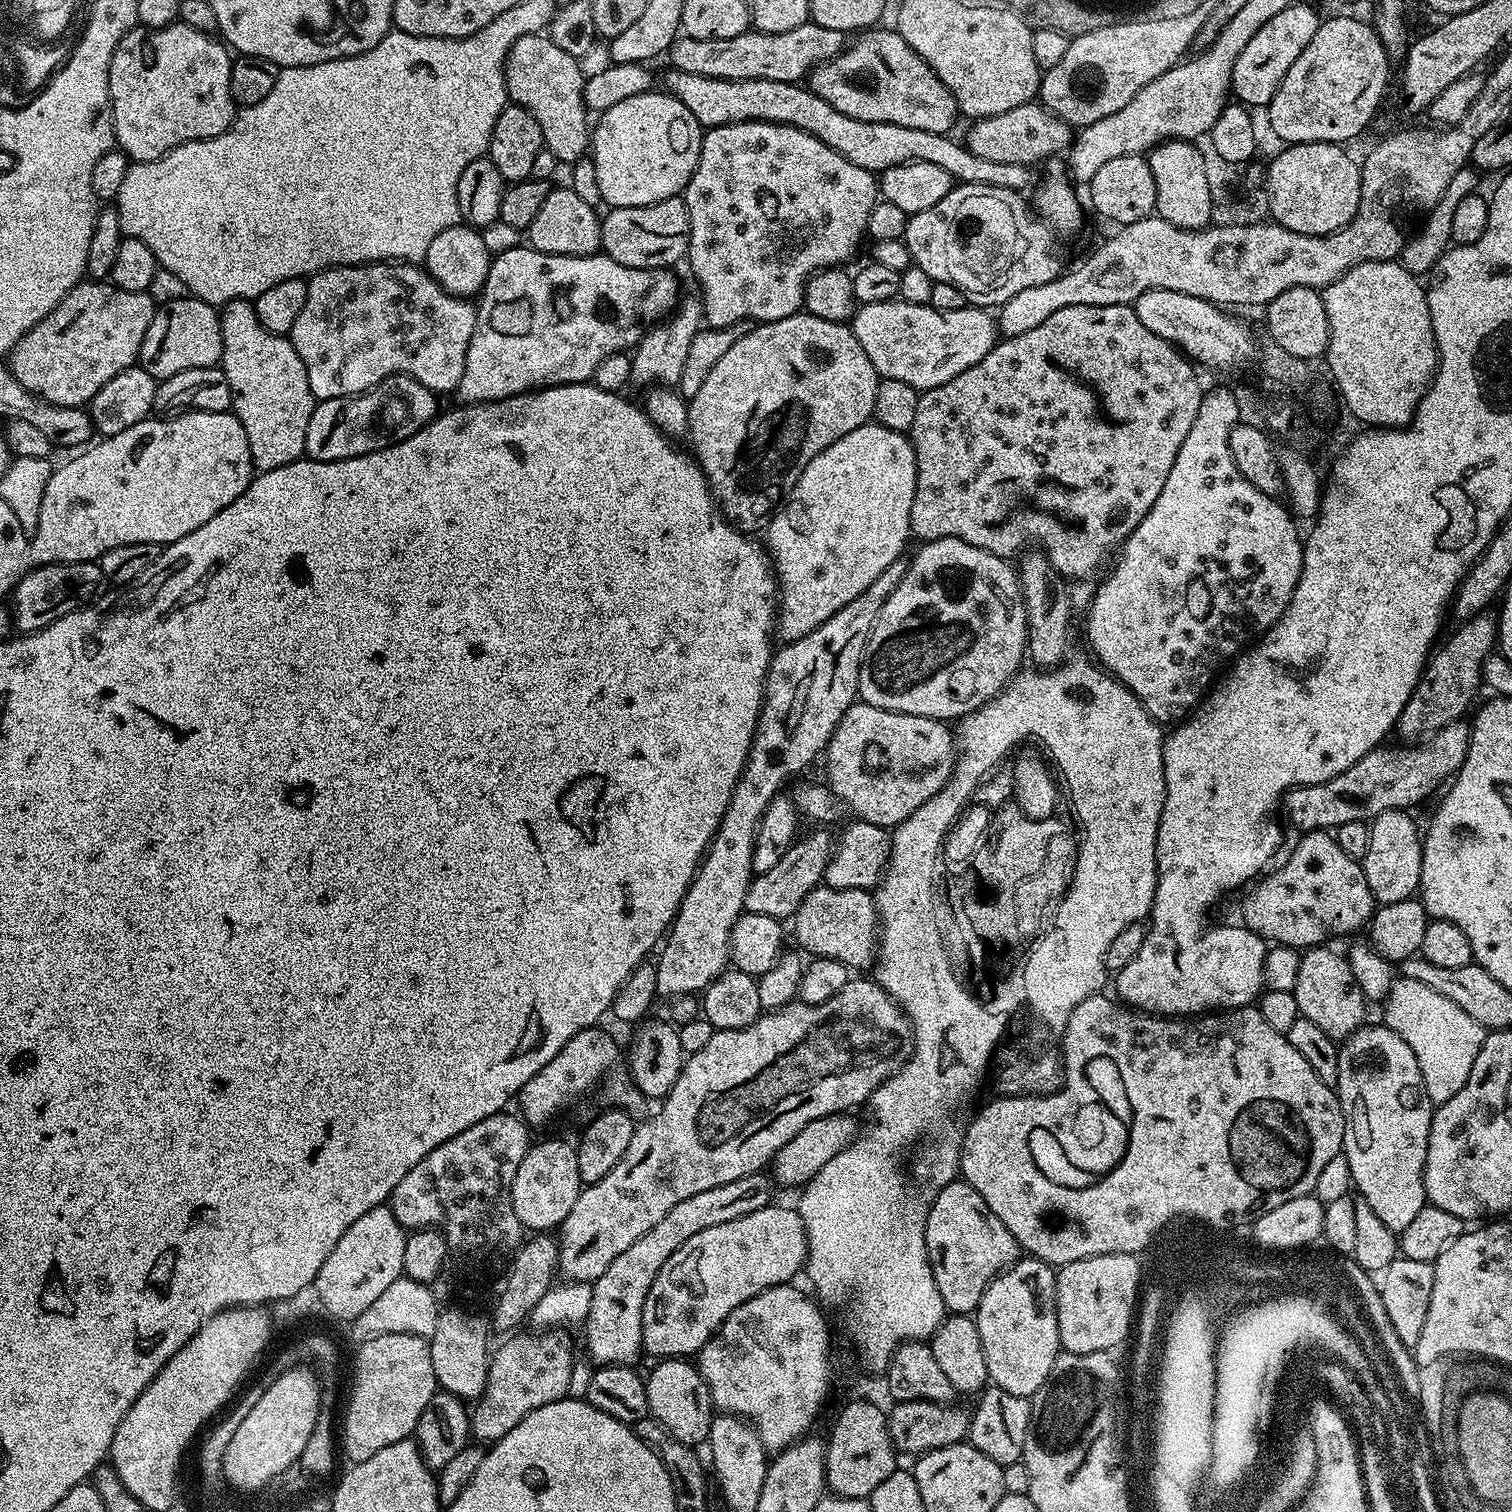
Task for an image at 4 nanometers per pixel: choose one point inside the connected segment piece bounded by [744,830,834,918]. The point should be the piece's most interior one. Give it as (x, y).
(778, 892)

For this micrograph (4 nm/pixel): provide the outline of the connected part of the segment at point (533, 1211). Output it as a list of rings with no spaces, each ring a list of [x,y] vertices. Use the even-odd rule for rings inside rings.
[[[544,1140],[541,1144],[533,1143],[518,1166],[518,1174],[514,1174],[512,1183],[514,1214],[521,1226],[525,1229],[532,1228],[528,1230],[533,1233],[540,1234],[545,1230],[559,1229],[560,1225],[564,1223],[566,1214],[570,1214],[570,1210],[574,1210],[574,1202],[578,1198],[581,1187],[575,1143],[567,1144],[564,1140]]]

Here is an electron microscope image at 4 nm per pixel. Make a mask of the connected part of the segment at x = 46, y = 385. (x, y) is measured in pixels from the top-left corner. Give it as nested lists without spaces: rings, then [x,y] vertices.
[[[91,278],[85,279],[68,291],[66,298],[62,298],[62,302],[58,302],[58,306],[54,310],[50,310],[50,314],[46,314],[46,318],[42,318],[42,322],[27,332],[26,335],[11,350],[7,357],[6,363],[12,369],[12,377],[20,383],[21,388],[25,388],[27,392],[33,392],[35,396],[45,400],[48,404],[57,404],[58,406],[66,406],[67,408],[78,408],[87,405],[89,400],[94,398],[94,394],[98,394],[98,390],[102,390],[102,386],[106,386],[106,382],[110,382],[110,378],[114,378],[114,374],[118,374],[122,370],[133,367],[139,361],[140,347],[146,338],[146,330],[150,330],[150,322],[154,318],[158,305],[147,292],[131,292],[130,290],[122,290],[111,282],[101,282]]]

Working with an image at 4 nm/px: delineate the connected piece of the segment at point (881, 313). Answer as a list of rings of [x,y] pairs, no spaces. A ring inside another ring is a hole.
[[[897,298],[859,305],[850,321],[850,327],[858,342],[862,342],[866,358],[874,362],[883,379],[906,382],[906,386],[914,386],[918,390],[942,386],[950,382],[950,378],[958,378],[962,370],[970,370],[970,366],[982,362],[982,358],[986,358],[986,354],[990,354],[990,350],[998,343],[998,324],[993,313],[979,306],[939,312],[931,304],[911,304]]]

